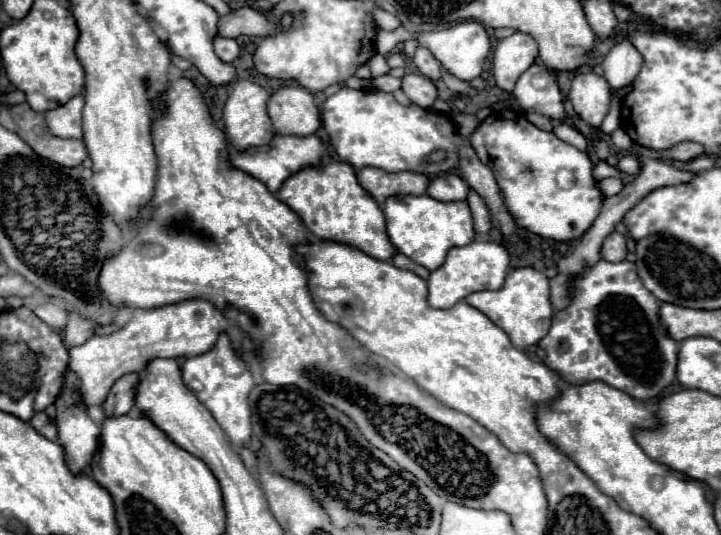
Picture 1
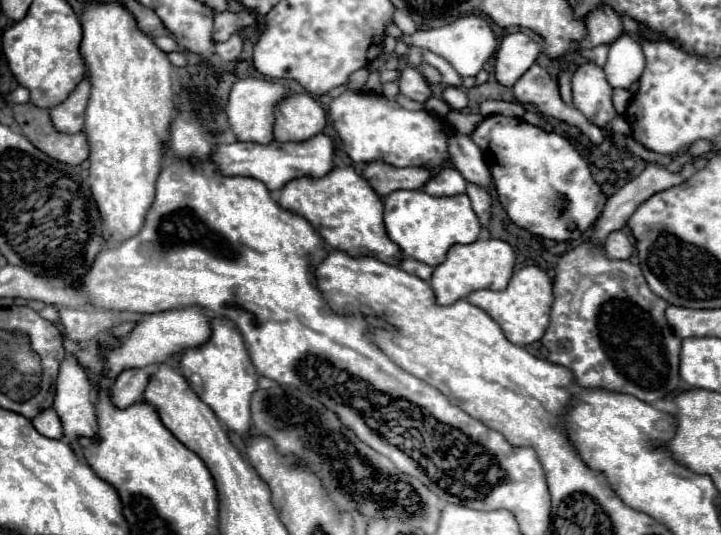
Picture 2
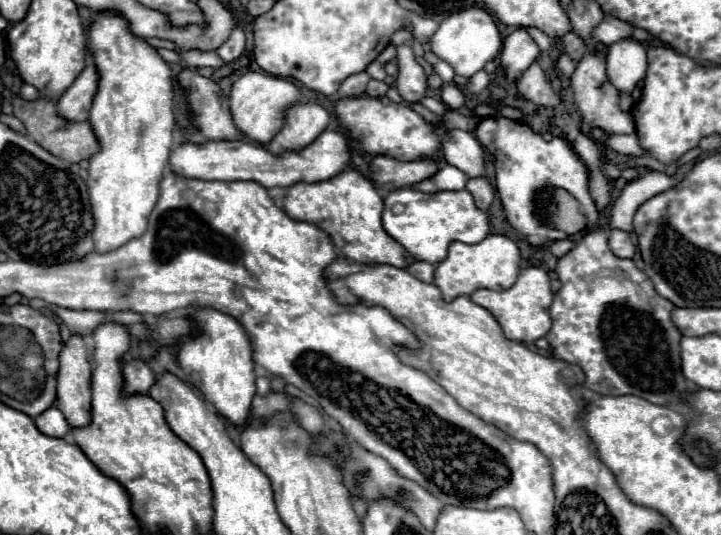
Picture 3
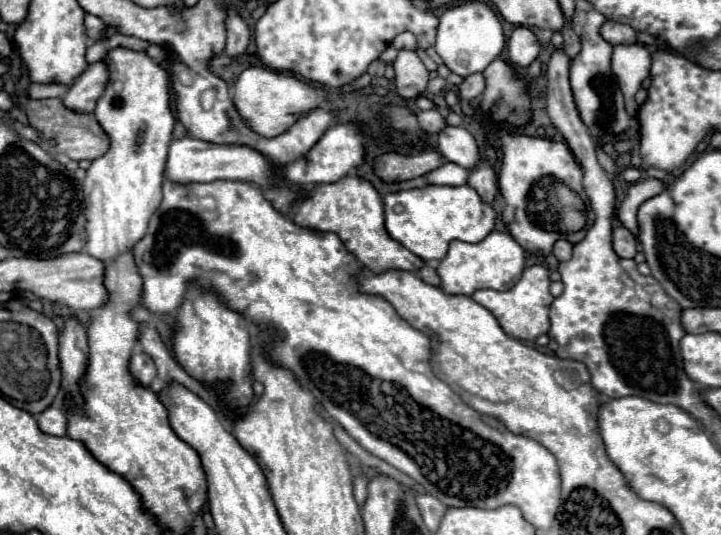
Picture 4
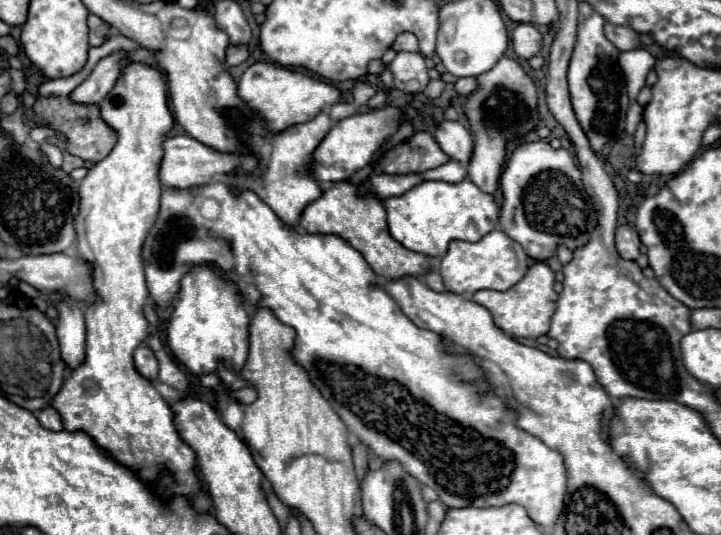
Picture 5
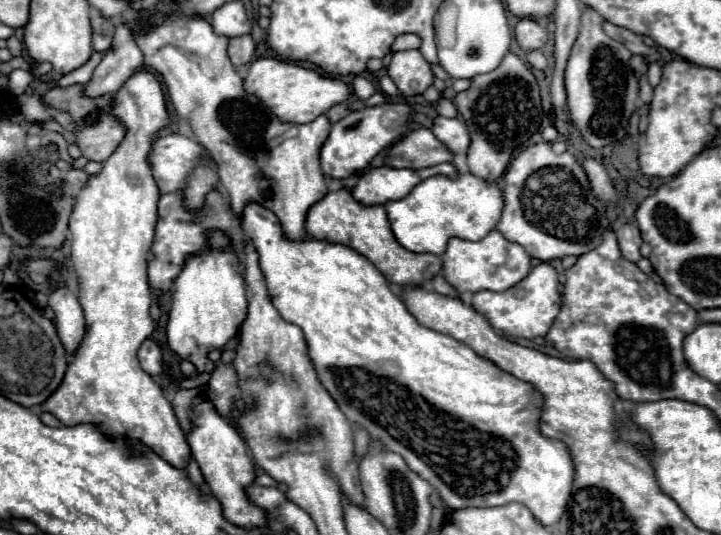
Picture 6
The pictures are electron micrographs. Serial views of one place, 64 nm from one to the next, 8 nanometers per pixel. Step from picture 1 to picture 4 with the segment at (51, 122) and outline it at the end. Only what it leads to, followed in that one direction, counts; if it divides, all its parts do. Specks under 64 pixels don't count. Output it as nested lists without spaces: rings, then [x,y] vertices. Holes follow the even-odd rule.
[[[96,62],[92,66],[88,66],[86,72],[82,72],[76,78],[72,88],[64,96],[66,106],[70,106],[70,110],[78,110],[78,112],[92,112],[96,108],[100,96],[104,94],[108,80],[110,80],[110,68],[106,62]]]

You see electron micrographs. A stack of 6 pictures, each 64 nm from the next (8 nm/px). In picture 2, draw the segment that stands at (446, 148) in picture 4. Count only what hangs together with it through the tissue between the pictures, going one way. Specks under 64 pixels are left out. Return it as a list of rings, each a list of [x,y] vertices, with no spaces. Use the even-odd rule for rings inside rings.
[[[452,134],[448,138],[448,156],[452,166],[472,184],[484,186],[490,190],[490,168],[484,162],[482,150],[466,134]]]

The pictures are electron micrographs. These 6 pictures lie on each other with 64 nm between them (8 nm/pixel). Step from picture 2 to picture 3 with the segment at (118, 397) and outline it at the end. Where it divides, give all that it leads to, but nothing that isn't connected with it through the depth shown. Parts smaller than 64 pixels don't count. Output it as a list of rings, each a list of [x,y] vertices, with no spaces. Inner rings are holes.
[[[140,358],[128,360],[122,372],[124,372],[124,392],[126,394],[136,394],[136,392],[146,394],[150,386],[156,382],[156,376],[152,374],[148,362]]]

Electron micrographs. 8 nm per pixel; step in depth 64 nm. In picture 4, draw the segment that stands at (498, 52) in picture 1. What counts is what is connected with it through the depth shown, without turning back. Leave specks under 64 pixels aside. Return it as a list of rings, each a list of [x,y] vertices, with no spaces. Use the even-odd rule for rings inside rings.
[[[518,26],[508,40],[510,64],[518,68],[526,68],[530,66],[532,60],[536,60],[538,52],[540,52],[540,42],[536,34],[526,26]]]

